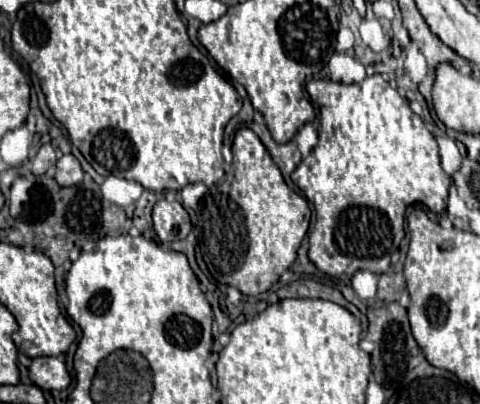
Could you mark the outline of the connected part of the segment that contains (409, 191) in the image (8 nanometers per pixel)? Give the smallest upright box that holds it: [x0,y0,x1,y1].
[292,74,452,280]

